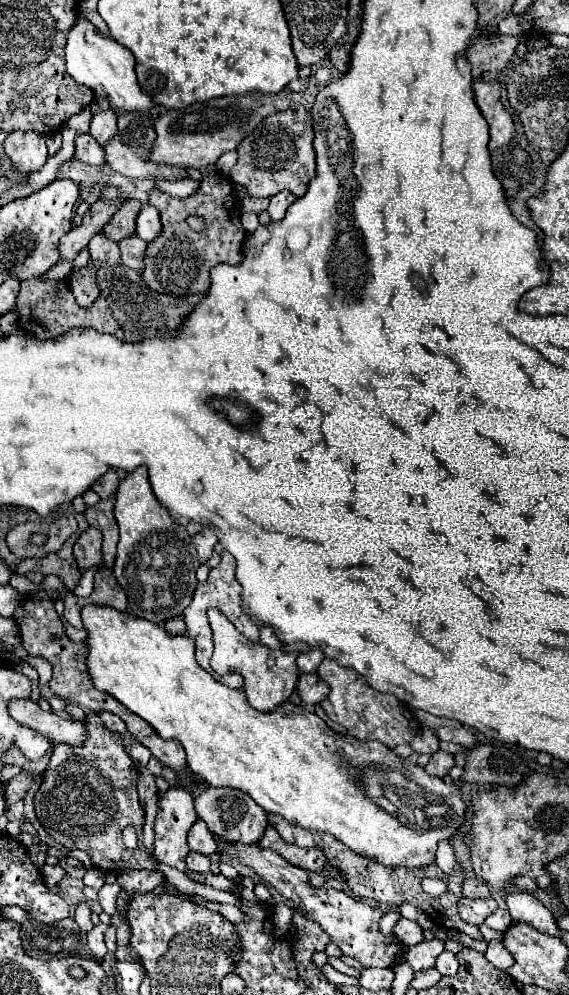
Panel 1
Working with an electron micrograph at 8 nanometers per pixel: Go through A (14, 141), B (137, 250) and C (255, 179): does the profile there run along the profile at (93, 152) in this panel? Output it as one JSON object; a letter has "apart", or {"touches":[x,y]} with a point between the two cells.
{"A":"apart","B":"apart","C":"apart"}

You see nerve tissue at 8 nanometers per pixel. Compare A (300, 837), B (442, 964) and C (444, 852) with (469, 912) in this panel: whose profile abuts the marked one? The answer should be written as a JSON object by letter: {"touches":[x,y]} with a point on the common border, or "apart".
{"A":{"touches":[461,917]},"B":"apart","C":"apart"}

